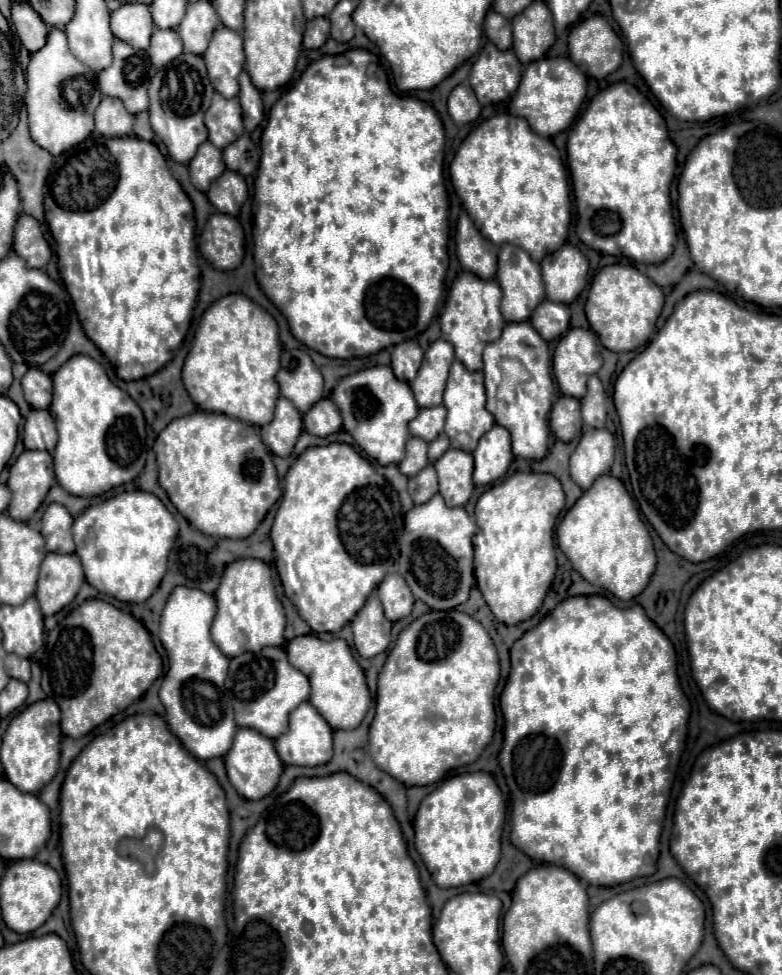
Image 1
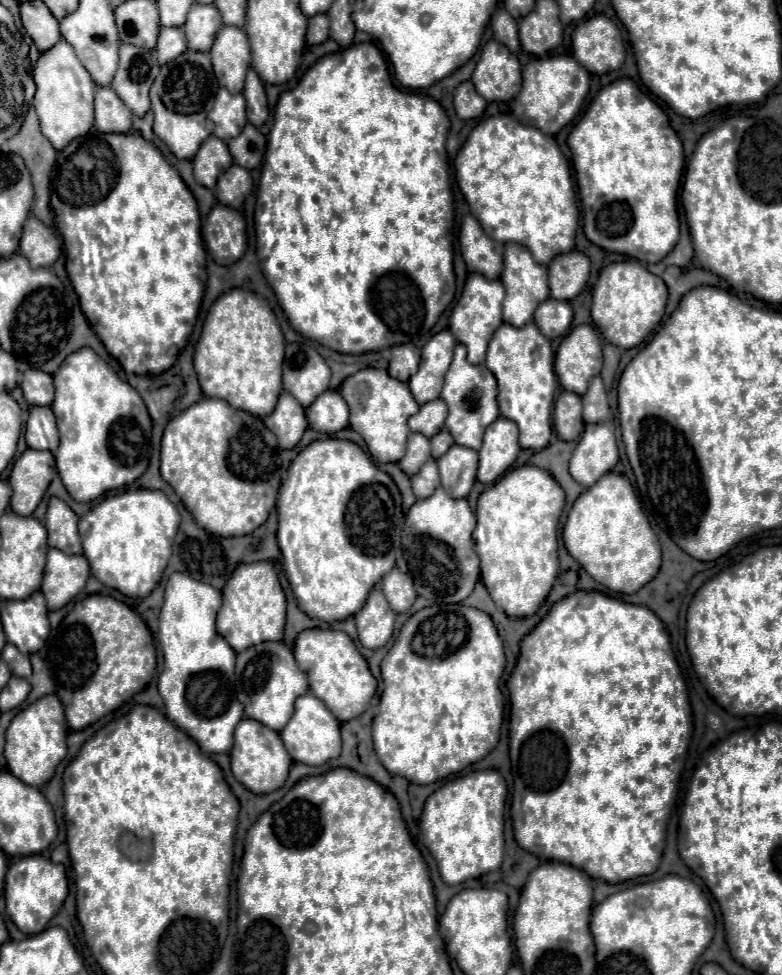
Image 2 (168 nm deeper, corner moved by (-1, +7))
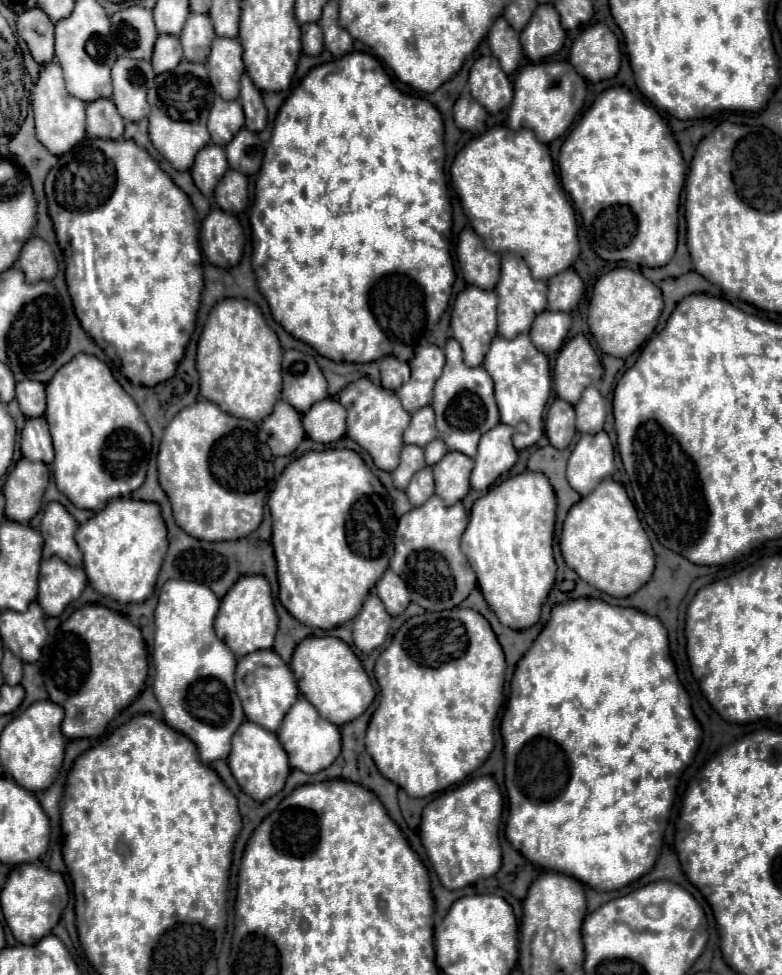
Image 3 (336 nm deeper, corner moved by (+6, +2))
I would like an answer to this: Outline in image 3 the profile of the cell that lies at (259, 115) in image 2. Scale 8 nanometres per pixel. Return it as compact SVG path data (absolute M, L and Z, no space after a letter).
M247 74L241 76L241 96L239 102L245 112L245 128L251 132L261 132L267 124L267 108L263 104L261 92L253 86L251 78Z

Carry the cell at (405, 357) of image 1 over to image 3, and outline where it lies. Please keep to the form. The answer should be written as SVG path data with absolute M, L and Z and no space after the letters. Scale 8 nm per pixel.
M395 356L381 358L379 368L381 368L381 386L387 390L397 390L401 384L409 380L409 364Z

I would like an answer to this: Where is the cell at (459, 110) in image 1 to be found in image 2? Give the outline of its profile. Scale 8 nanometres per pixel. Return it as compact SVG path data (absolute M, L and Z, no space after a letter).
M464 81L456 87L456 93L454 93L454 107L456 107L456 113L460 119L468 121L468 119L476 119L484 113L484 107L486 107L486 101L476 93L474 85L470 81Z

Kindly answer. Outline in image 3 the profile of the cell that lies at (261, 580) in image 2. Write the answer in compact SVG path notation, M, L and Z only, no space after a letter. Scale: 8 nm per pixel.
M241 576L221 600L221 608L215 618L215 634L221 638L229 650L239 658L253 650L263 650L273 646L277 632L277 612L273 606L271 588L265 576Z

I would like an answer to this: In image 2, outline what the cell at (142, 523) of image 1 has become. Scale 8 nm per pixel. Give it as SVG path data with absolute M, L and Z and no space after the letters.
M136 489L106 497L78 525L92 577L128 597L150 595L168 565L178 525L180 513L162 491Z

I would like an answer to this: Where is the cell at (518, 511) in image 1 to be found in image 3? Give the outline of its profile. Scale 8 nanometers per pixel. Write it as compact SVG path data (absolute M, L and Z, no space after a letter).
M523 472L493 486L485 496L475 500L471 508L469 526L461 538L461 550L477 574L477 584L485 602L493 608L499 622L513 630L523 630L539 620L541 604L555 582L553 558L553 530L555 530L555 492L545 474Z

